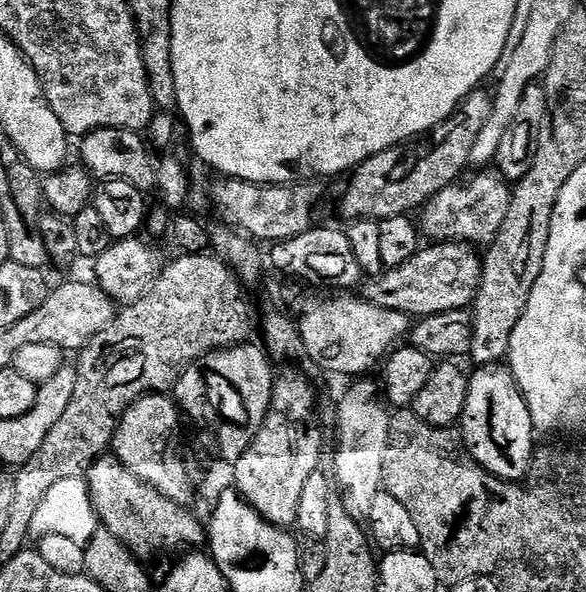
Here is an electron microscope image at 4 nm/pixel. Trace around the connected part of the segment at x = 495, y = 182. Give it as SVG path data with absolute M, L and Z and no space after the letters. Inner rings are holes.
M481 169L476 174L466 183L457 181L444 187L425 204L419 215L419 227L428 238L430 235L430 240L460 241L470 245L489 245L496 240L509 220L514 188L500 170Z

